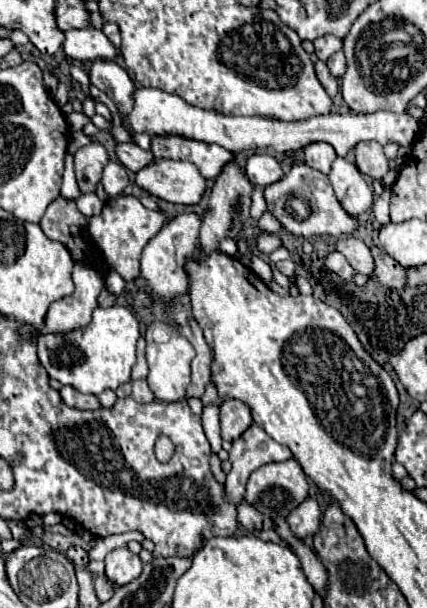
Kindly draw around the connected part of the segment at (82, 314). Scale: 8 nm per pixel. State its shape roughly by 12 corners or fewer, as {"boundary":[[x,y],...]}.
{"boundary":[[77,261],[73,295],[49,307],[41,331],[85,327],[99,305],[105,271]]}

